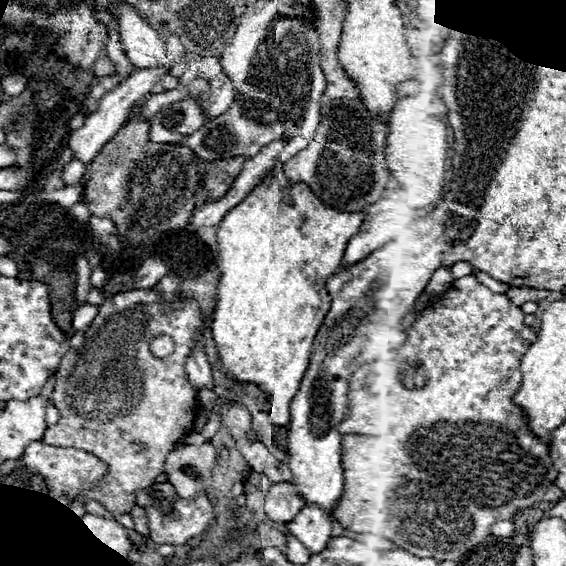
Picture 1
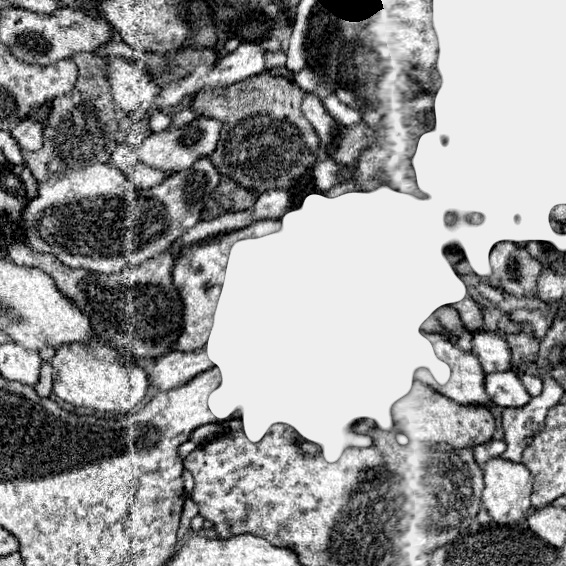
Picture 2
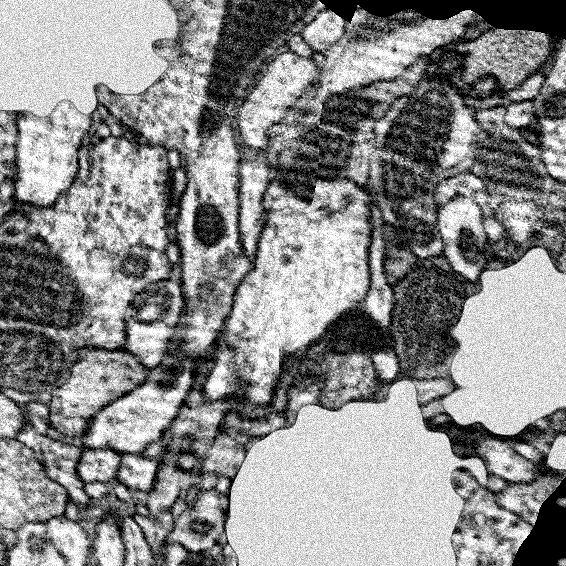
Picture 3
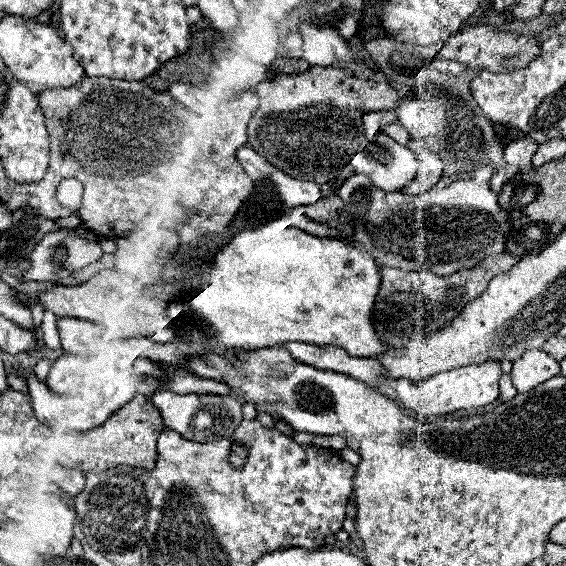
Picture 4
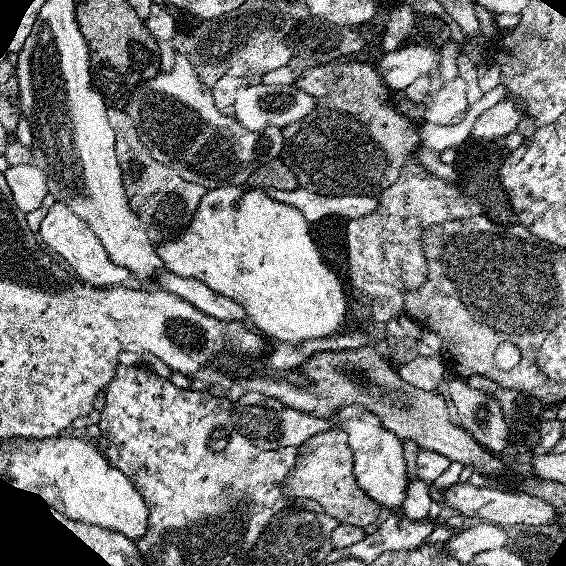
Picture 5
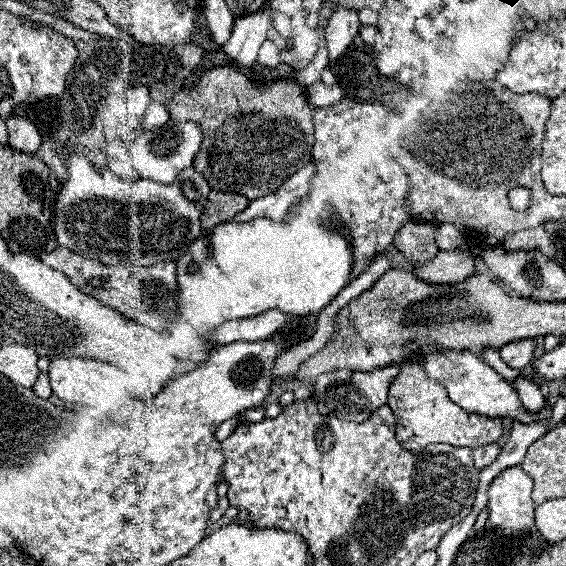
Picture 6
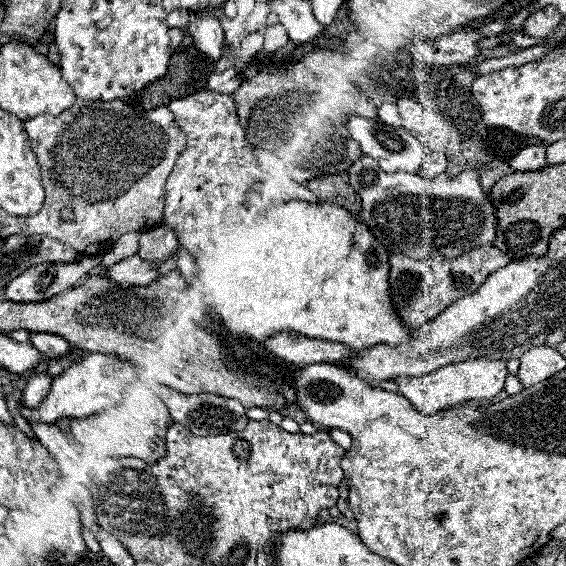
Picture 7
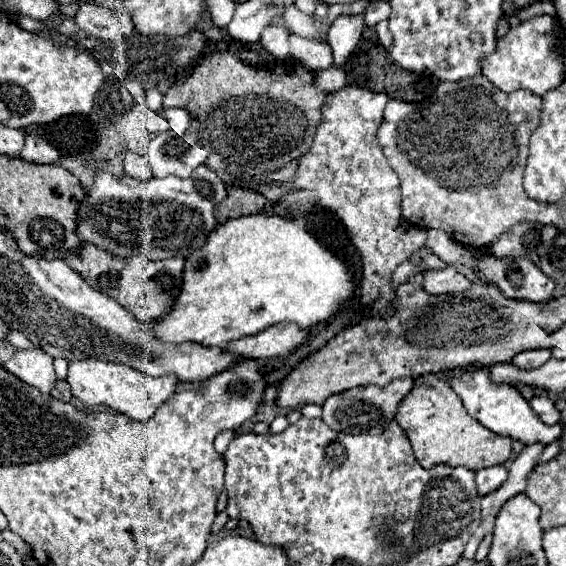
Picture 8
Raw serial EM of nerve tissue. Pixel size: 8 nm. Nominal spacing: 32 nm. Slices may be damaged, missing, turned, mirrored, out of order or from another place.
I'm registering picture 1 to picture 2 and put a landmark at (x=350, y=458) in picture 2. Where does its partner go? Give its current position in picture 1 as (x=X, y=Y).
(x=413, y=417)

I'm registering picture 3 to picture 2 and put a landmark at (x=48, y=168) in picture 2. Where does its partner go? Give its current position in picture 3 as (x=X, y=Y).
(x=485, y=121)

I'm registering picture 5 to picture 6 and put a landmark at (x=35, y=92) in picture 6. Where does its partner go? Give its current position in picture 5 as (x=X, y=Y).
(x=189, y=6)

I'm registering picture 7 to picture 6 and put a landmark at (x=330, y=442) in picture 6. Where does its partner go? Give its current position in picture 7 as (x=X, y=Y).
(x=237, y=452)

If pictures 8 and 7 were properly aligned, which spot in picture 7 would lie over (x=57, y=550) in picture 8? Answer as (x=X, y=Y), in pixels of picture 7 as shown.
(x=526, y=532)

